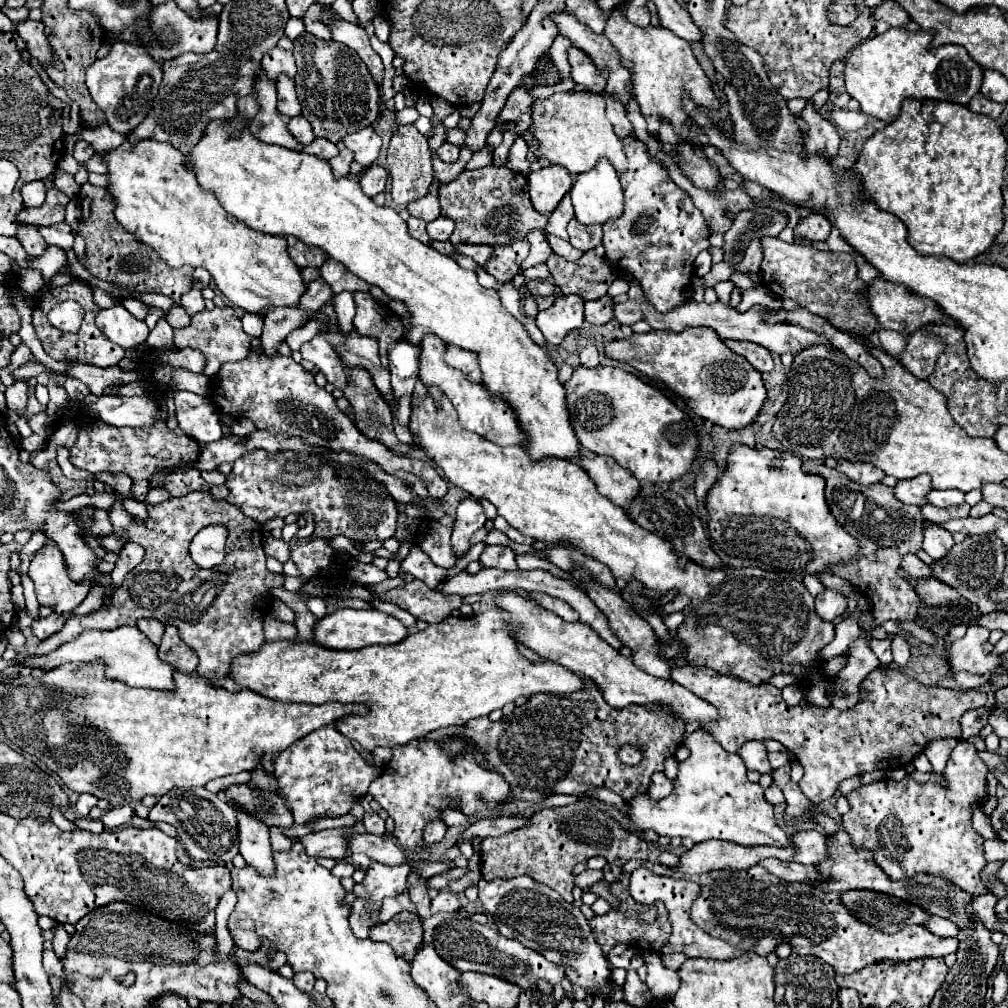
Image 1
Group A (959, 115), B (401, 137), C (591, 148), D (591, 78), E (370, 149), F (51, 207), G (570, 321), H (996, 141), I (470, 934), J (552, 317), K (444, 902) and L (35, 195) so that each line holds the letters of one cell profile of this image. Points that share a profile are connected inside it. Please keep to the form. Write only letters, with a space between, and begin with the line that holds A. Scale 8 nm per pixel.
A H
B
C
D
E
F
G J
I
K
L

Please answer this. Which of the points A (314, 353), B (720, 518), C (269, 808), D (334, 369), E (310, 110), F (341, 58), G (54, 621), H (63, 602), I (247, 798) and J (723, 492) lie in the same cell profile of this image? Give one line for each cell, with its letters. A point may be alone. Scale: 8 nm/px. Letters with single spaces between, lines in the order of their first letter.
A D
B J
C I
E F
G
H

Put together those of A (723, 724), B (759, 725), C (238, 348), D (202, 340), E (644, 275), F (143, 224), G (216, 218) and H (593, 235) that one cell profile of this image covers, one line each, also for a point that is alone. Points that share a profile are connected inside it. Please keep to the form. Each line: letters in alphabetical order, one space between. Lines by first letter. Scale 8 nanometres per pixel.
A B
C D
E
F G
H

